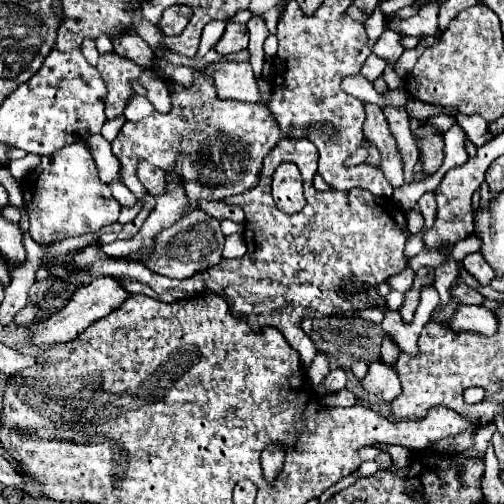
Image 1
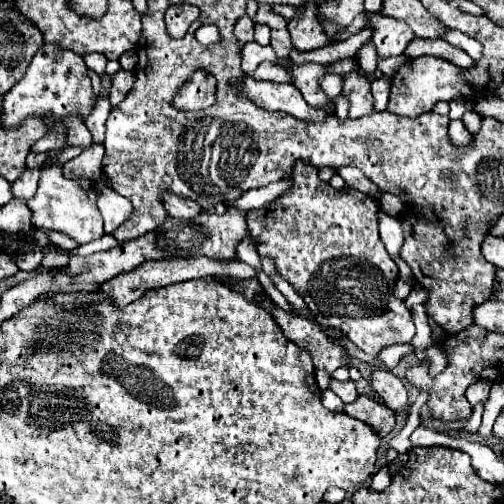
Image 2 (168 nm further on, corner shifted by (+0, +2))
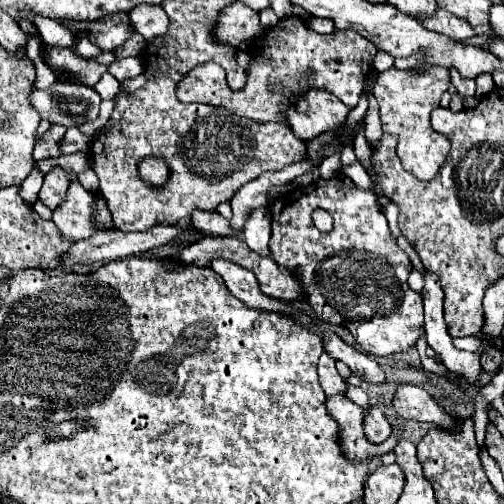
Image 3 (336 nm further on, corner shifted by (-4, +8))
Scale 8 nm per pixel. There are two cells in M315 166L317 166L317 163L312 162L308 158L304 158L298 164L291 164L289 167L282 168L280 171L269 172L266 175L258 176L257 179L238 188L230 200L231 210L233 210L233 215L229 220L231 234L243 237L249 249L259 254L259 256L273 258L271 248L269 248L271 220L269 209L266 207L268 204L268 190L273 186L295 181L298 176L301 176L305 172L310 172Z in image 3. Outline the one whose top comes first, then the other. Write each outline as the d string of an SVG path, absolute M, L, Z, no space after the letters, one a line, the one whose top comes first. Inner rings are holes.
M304 158L298 164L291 164L280 171L258 176L257 179L238 188L230 200L231 210L233 210L233 215L229 220L231 234L243 237L245 226L252 212L266 207L268 204L267 196L270 188L295 181L298 176L301 176L305 172L310 172L315 166L317 166L317 163Z
M262 207L252 212L245 226L243 238L253 252L262 257L273 258L271 248L269 248L271 220L267 207Z

